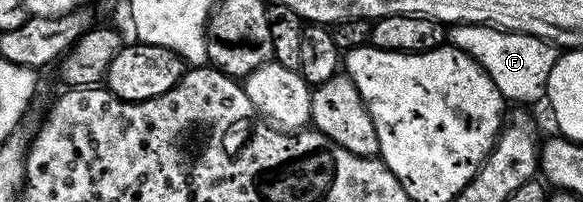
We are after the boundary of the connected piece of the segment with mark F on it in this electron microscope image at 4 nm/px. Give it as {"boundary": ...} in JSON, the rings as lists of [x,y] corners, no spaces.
{"boundary":[[[459,23],[451,26],[448,31],[449,46],[459,47],[465,55],[471,57],[481,65],[492,77],[496,89],[502,94],[503,100],[514,102],[514,105],[530,105],[537,99],[541,100],[546,93],[548,73],[552,73],[552,65],[556,65],[560,54],[559,48],[544,39],[537,39],[534,35],[522,35],[518,31],[501,31],[496,33],[496,27],[487,27],[481,23]]]}

